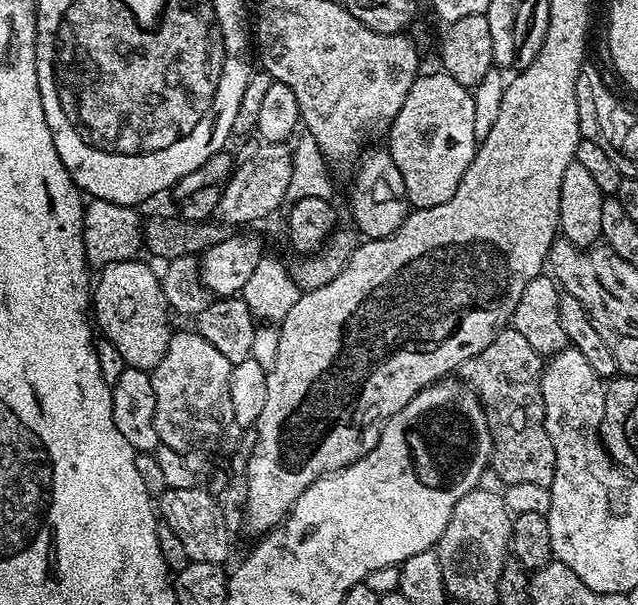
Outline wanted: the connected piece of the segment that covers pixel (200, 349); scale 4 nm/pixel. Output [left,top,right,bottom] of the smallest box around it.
[151,329,242,468]

